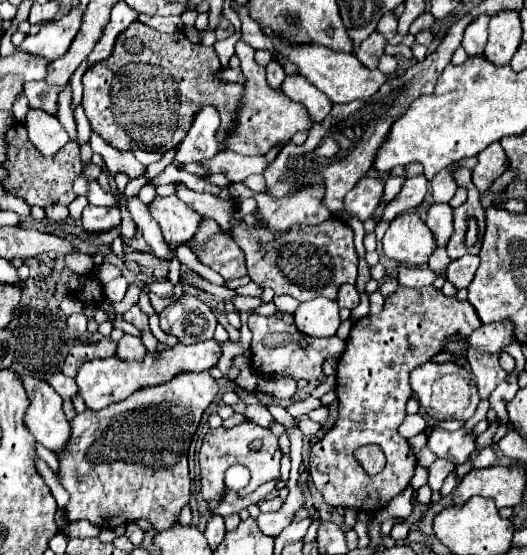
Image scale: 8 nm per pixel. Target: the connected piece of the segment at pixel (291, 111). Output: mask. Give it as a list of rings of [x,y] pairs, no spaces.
[[[240,39],[236,43],[236,55],[240,59],[242,71],[248,77],[248,81],[244,85],[244,99],[242,99],[242,109],[238,111],[236,127],[230,133],[230,137],[224,143],[220,143],[220,149],[250,153],[250,155],[266,155],[280,141],[290,141],[294,133],[308,131],[312,127],[312,119],[306,107],[302,103],[294,103],[284,93],[272,89],[266,83],[266,69],[254,63],[254,49]]]

